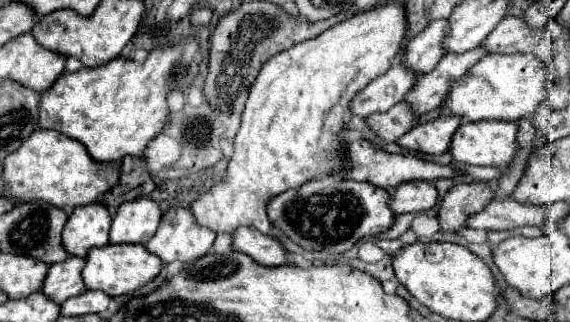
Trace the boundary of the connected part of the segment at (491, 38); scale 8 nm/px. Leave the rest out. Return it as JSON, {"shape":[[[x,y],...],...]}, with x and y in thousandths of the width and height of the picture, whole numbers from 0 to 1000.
{"shape":[[[888,50],[874,68],[874,81],[856,106],[856,118],[846,130],[846,149],[856,168],[909,168],[909,161],[930,161],[940,130],[944,106],[912,68],[916,56]]]}

